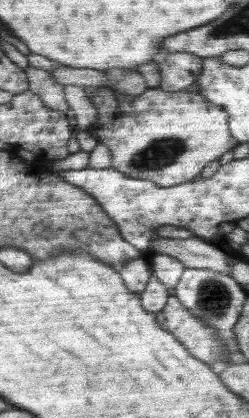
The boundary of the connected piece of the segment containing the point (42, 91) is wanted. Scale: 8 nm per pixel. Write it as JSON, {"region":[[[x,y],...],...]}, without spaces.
{"region":[[[27,66],[25,73],[28,73],[29,91],[38,95],[45,107],[68,114],[70,107],[65,99],[64,86],[53,77],[51,72],[43,68]]]}

